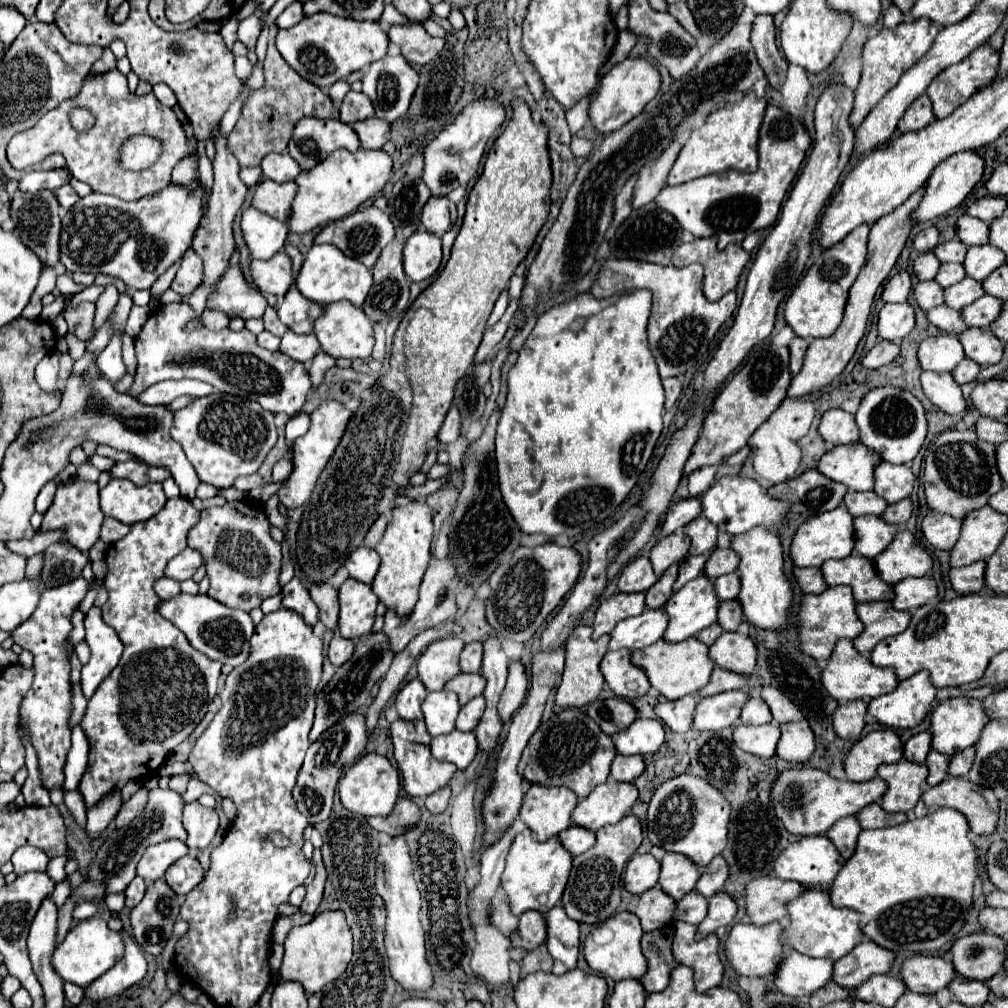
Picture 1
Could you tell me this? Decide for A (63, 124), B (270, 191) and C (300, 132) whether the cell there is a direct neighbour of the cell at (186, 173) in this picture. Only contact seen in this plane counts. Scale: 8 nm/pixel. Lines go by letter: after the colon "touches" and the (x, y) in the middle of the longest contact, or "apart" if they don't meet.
A: touches (177, 163)
B: apart
C: apart

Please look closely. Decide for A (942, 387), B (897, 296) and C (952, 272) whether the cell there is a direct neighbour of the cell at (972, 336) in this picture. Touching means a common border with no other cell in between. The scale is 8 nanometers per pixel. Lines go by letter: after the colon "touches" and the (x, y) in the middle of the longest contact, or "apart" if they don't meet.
A: apart
B: apart
C: apart

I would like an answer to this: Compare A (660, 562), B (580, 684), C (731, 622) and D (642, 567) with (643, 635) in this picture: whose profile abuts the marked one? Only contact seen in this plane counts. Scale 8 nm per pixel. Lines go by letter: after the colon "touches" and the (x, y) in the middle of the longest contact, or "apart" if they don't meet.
A: apart
B: touches (608, 642)
C: apart
D: apart

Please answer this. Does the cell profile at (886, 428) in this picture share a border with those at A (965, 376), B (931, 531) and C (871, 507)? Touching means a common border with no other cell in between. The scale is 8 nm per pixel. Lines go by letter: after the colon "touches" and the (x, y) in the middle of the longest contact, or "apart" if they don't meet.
A: apart
B: apart
C: apart

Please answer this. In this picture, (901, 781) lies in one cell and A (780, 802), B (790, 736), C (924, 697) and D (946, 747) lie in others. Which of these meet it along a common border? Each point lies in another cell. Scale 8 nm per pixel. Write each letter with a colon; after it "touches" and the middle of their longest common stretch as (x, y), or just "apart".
A: touches (886, 786)
B: apart
C: apart
D: apart

